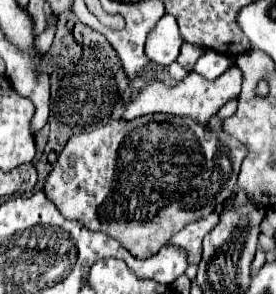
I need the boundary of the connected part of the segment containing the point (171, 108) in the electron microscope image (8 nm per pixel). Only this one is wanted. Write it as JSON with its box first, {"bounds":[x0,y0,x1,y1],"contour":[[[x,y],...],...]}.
{"bounds":[122,67,242,125],"contour":[[[238,67],[226,71],[222,77],[214,79],[214,81],[208,81],[204,79],[202,75],[198,73],[188,73],[178,85],[170,87],[170,85],[164,85],[162,81],[148,81],[140,93],[136,95],[136,99],[126,107],[124,115],[122,115],[122,121],[132,121],[136,117],[142,117],[142,115],[154,115],[154,113],[168,113],[168,115],[182,115],[182,117],[192,117],[196,119],[198,123],[206,125],[208,119],[218,113],[218,109],[232,97],[240,95],[240,85],[242,85],[242,73]]]}

